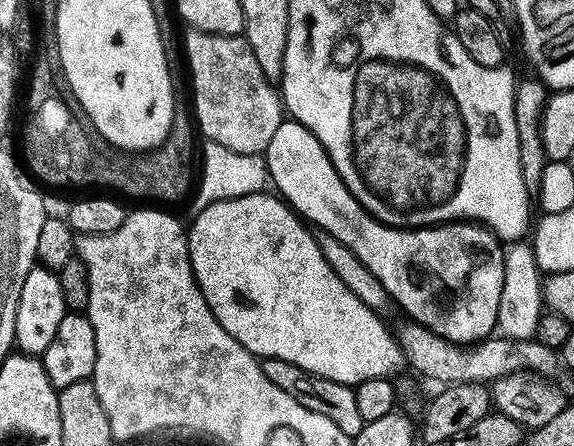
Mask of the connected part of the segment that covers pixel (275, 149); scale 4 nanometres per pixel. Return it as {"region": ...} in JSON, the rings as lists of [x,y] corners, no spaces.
{"region":[[[289,117],[279,125],[279,129],[273,134],[271,143],[267,145],[263,152],[265,168],[269,170],[269,178],[272,186],[275,188],[276,194],[284,199],[306,224],[312,225],[317,231],[326,231],[331,237],[335,237],[336,241],[342,242],[370,270],[371,273],[382,283],[383,288],[390,295],[392,302],[397,307],[401,306],[406,316],[414,319],[416,323],[421,323],[427,329],[431,329],[443,339],[448,339],[450,343],[458,345],[476,345],[482,339],[490,338],[494,334],[495,328],[498,326],[499,320],[499,297],[503,293],[503,273],[505,272],[505,247],[502,240],[498,239],[488,227],[483,227],[479,223],[472,221],[454,221],[452,223],[438,223],[435,227],[388,227],[387,224],[379,222],[375,217],[371,217],[371,213],[367,213],[363,209],[363,205],[359,205],[359,201],[355,201],[355,197],[347,189],[347,185],[343,185],[343,181],[339,177],[339,173],[335,169],[335,165],[331,161],[331,157],[323,149],[323,145],[319,141],[319,137],[315,137],[315,133],[311,129],[307,129],[303,124],[297,122],[296,119]]]}

